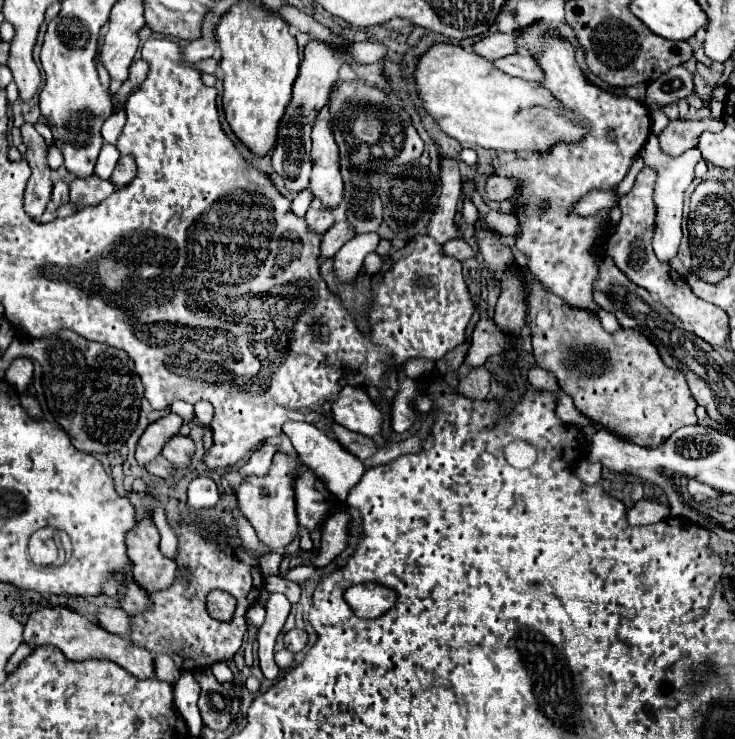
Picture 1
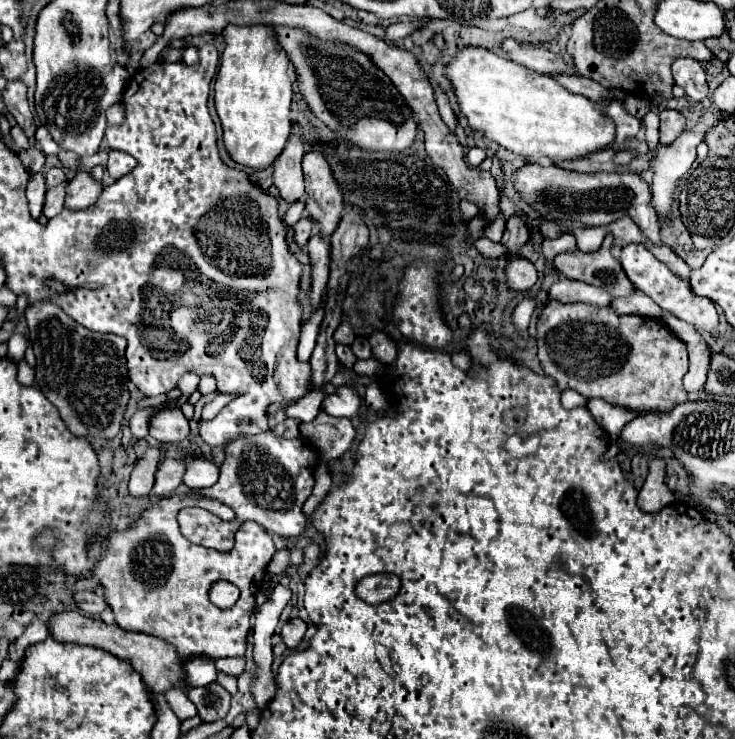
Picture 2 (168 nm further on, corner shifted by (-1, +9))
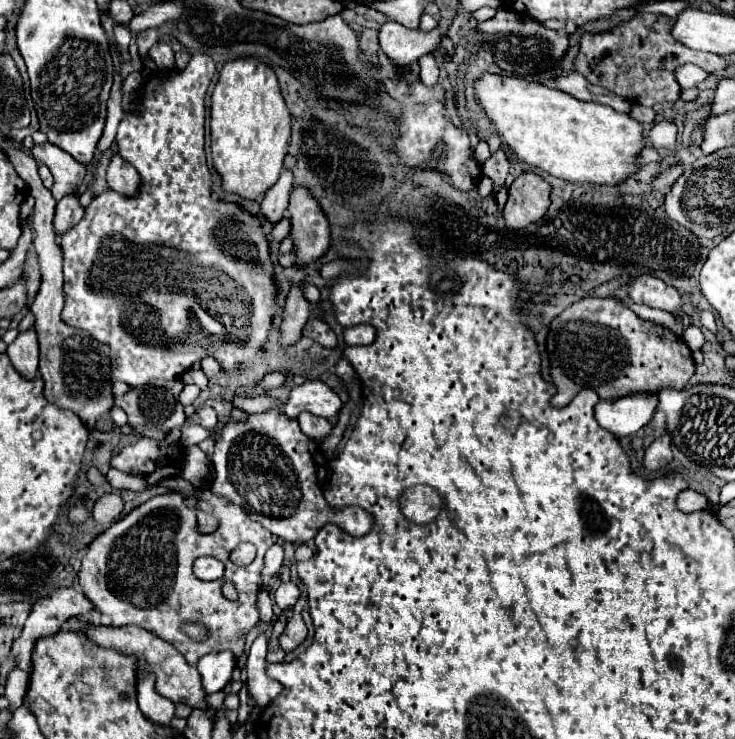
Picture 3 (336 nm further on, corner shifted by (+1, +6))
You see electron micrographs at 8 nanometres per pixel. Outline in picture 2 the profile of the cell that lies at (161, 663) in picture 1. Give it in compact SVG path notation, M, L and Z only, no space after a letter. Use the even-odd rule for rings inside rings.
M182 685L170 687L170 689L164 693L164 697L166 697L170 709L176 713L176 717L178 717L180 721L196 715L196 707L194 707L194 703L186 697L186 691L182 689Z

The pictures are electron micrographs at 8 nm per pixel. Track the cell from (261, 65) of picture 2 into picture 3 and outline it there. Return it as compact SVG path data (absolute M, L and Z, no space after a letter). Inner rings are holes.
M252 58L226 62L212 92L210 138L214 168L222 178L222 190L246 200L260 200L282 172L288 148L290 118L272 70L258 70Z

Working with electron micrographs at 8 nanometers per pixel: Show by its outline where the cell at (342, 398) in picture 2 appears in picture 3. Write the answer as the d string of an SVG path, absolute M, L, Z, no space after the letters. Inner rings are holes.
M308 380L300 386L294 386L288 402L284 404L284 412L288 416L298 416L300 412L310 412L314 416L332 418L342 408L342 402L334 390L330 390L320 380Z

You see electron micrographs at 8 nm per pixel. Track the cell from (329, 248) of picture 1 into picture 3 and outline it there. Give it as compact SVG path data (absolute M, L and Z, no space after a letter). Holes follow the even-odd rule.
M292 286L284 304L284 312L282 312L282 324L280 324L280 346L292 346L294 342L300 340L302 336L302 328L308 322L310 316L310 304L306 302L306 298L302 296L300 286Z

